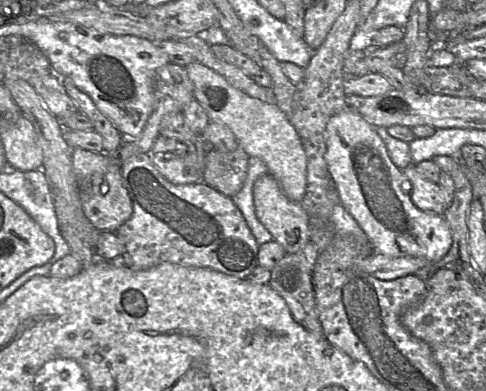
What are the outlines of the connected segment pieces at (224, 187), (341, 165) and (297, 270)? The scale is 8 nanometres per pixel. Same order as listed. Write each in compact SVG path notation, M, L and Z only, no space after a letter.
M238 147L232 152L210 148L205 157L203 181L228 197L234 197L245 182L250 156Z
M349 107L330 118L325 143L325 161L340 204L358 223L376 253L389 257L424 257L434 263L446 256L452 244L447 221L442 215L415 206L409 195L409 181L391 160L374 126Z
M310 242L302 251L286 254L284 258L271 270L268 285L277 291L287 302L296 322L316 336L324 336L323 327L319 320L313 285L313 271L318 254Z

